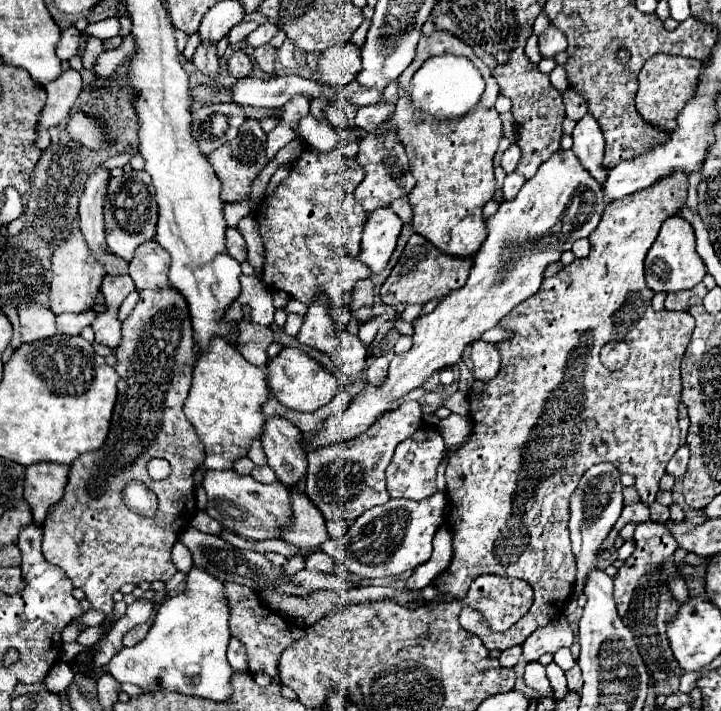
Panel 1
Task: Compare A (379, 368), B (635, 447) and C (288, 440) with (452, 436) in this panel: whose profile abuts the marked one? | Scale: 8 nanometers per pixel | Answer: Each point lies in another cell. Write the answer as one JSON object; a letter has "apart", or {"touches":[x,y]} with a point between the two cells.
{"A":"apart","B":{"touches":[470,431]},"C":"apart"}

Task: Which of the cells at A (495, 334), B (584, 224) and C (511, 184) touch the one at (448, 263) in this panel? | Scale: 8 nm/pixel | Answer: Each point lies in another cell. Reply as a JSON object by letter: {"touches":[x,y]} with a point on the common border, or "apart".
{"A":"apart","B":{"touches":[461,286]},"C":"apart"}

